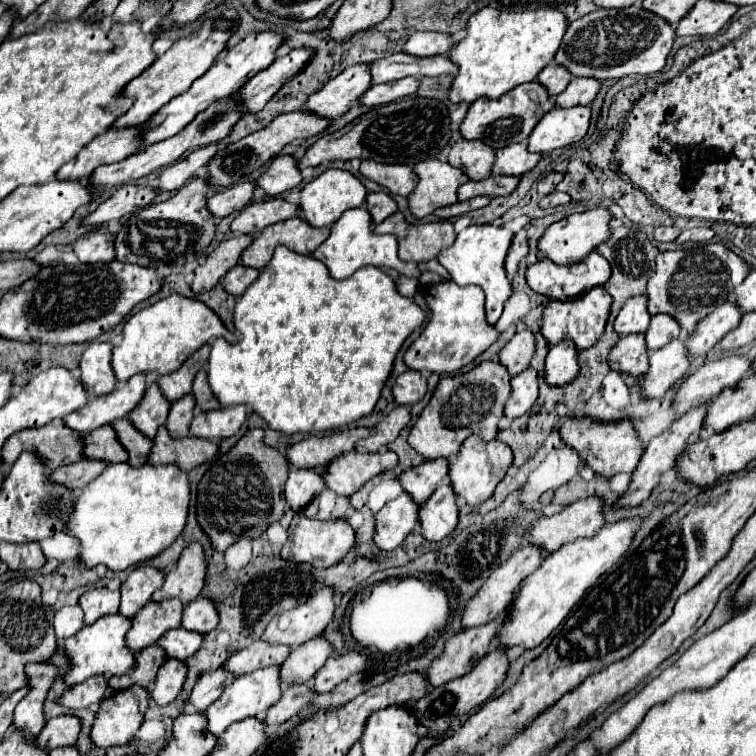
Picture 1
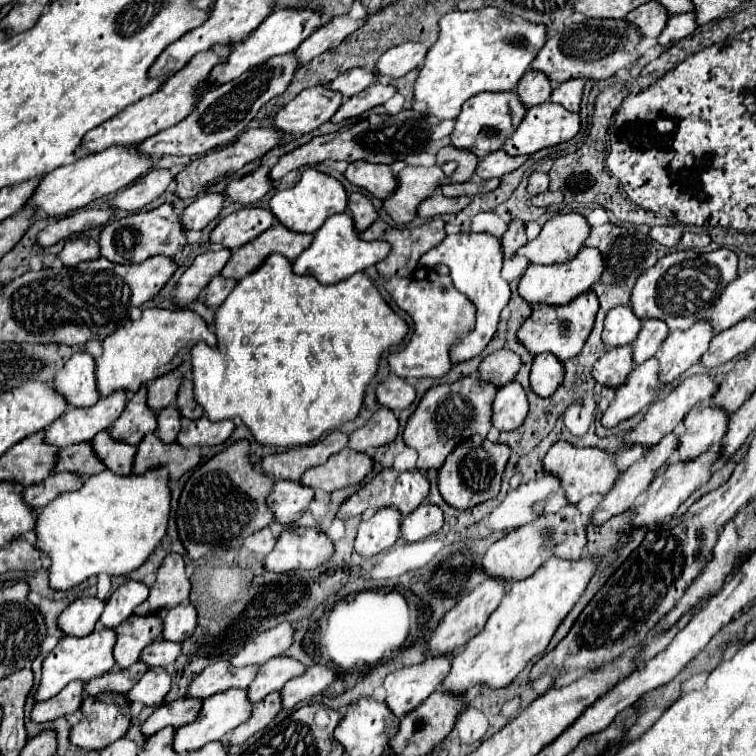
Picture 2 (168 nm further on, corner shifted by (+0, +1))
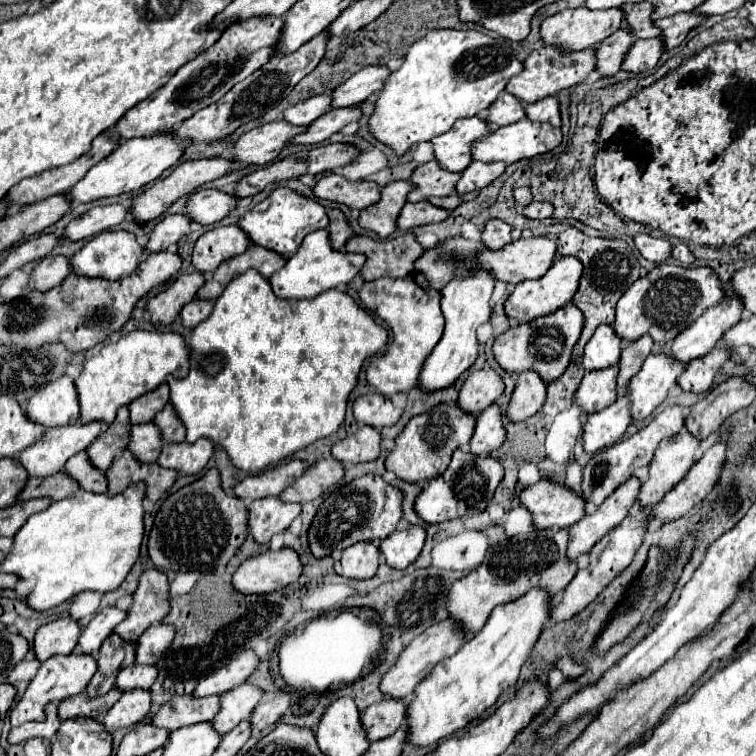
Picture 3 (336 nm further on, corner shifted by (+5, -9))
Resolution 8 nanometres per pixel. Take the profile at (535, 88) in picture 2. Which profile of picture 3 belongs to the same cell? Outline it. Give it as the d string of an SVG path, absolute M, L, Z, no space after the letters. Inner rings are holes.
M502 91L502 95L498 95L498 99L490 105L486 113L486 121L498 127L512 125L526 117L524 111L526 111L526 105L520 103L520 99L514 99L514 95L510 95L508 91Z

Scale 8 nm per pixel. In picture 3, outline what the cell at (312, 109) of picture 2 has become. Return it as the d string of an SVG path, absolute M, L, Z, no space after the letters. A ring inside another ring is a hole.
M284 119L264 123L260 127L254 127L248 133L244 133L236 141L232 157L238 163L266 165L266 163L274 161L286 145L290 145L292 135L300 135L302 131L308 131L308 127L294 127L292 123L286 123Z

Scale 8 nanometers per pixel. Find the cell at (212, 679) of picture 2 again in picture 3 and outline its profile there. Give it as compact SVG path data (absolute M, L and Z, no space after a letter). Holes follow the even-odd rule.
M192 693L180 695L170 699L166 705L162 705L152 721L154 725L172 731L200 721L210 721L214 719L214 715L218 715L218 699L222 699L222 695L212 695L202 699L194 699Z

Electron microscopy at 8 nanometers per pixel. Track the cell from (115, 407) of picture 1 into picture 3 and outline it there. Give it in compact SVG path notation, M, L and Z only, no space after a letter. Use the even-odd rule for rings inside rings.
M76 423L68 427L46 429L44 437L26 447L18 461L26 467L32 477L48 477L66 465L66 461L84 451L104 429L104 423Z

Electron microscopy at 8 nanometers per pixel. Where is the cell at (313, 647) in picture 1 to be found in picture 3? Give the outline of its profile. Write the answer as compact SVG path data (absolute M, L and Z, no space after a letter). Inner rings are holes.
M242 683L230 689L222 697L222 707L220 713L214 717L214 727L224 735L240 721L246 721L254 713L254 707L262 701L262 695L264 691L252 683Z

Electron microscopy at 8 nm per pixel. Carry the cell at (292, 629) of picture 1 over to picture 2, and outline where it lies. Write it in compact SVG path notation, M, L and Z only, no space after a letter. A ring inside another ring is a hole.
M281 623L269 631L263 631L253 641L249 641L235 657L229 659L233 667L245 667L245 665L263 665L265 661L279 657L285 649L293 643L295 625L293 623Z

